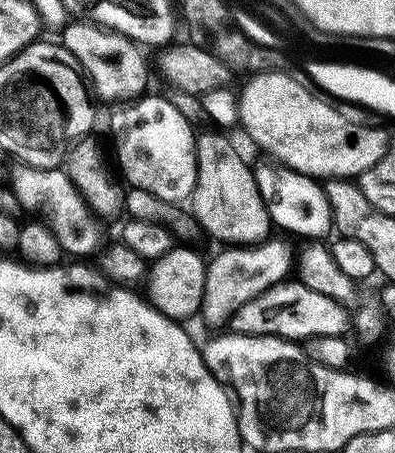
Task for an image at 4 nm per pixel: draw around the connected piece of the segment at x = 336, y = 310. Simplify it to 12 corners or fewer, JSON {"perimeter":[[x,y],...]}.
{"perimeter":[[300,281],[243,305],[246,335],[290,341],[344,336],[342,304]]}

